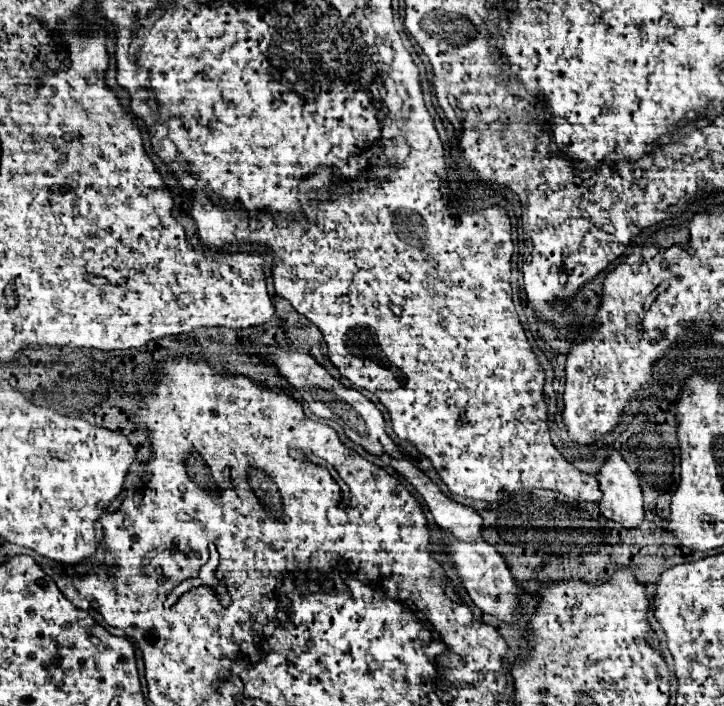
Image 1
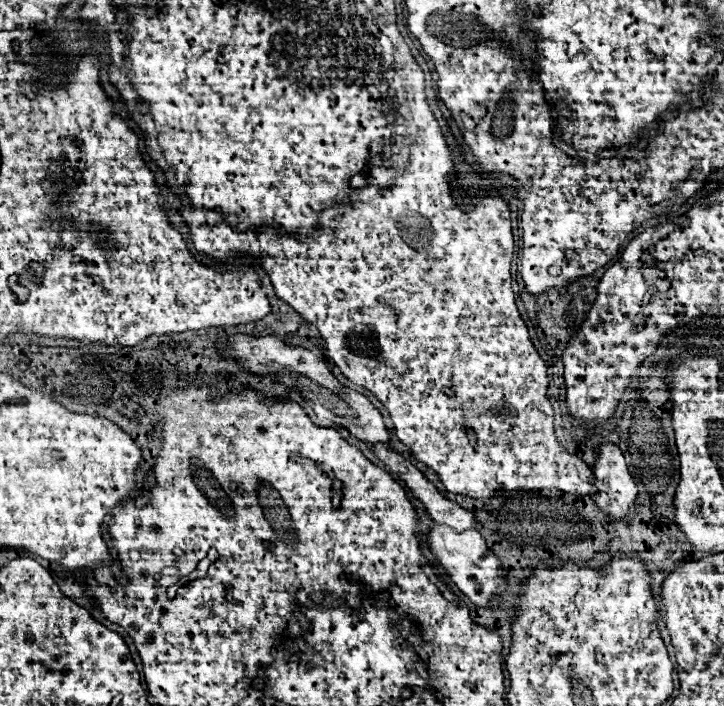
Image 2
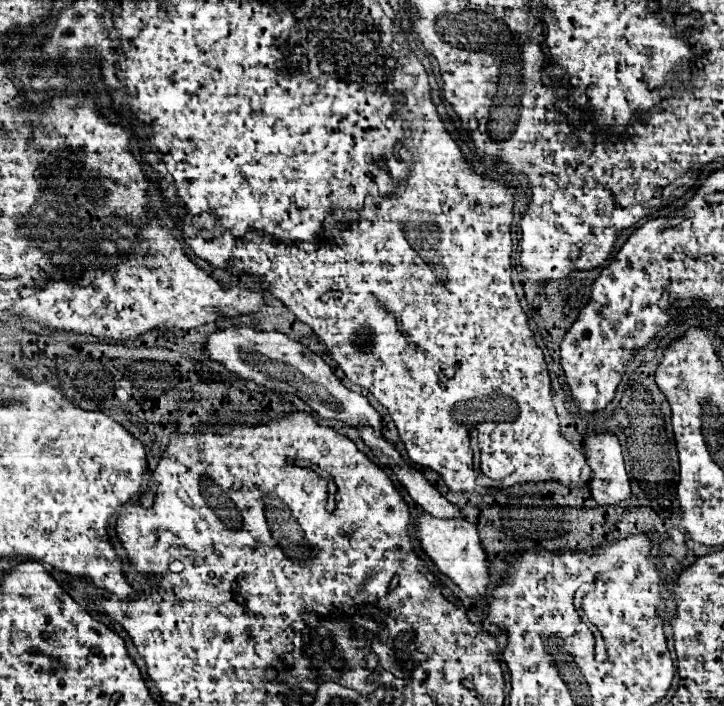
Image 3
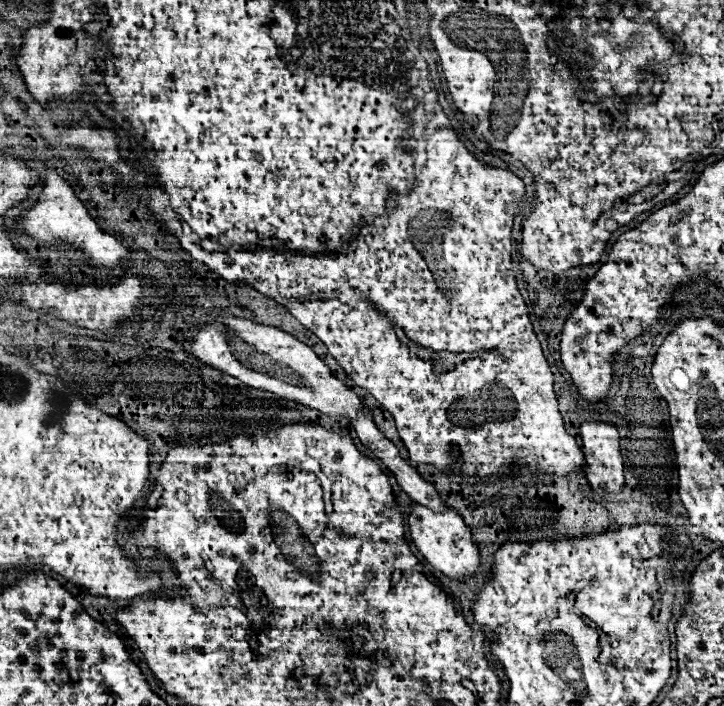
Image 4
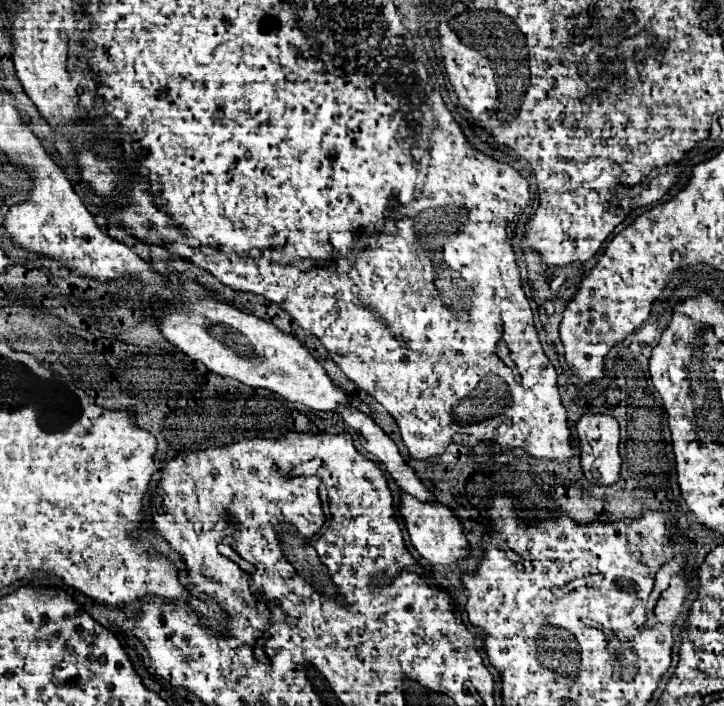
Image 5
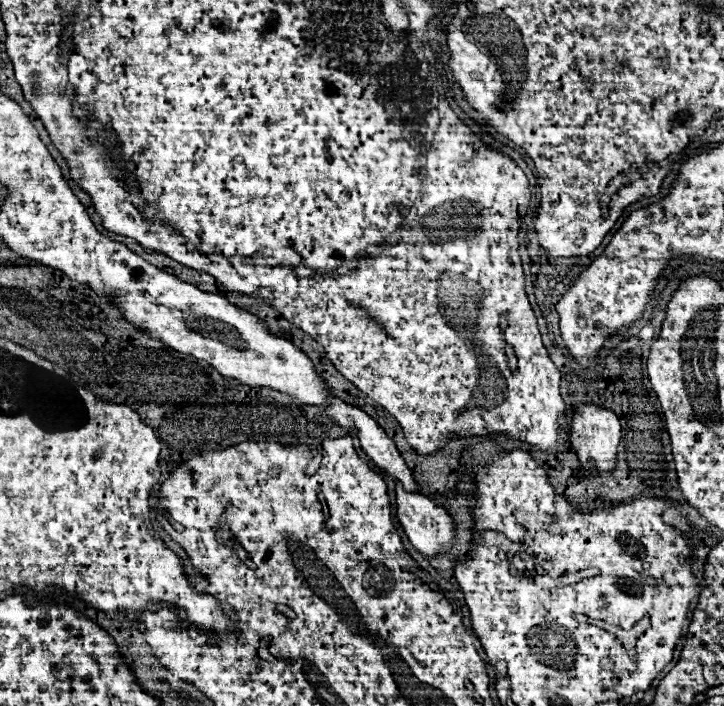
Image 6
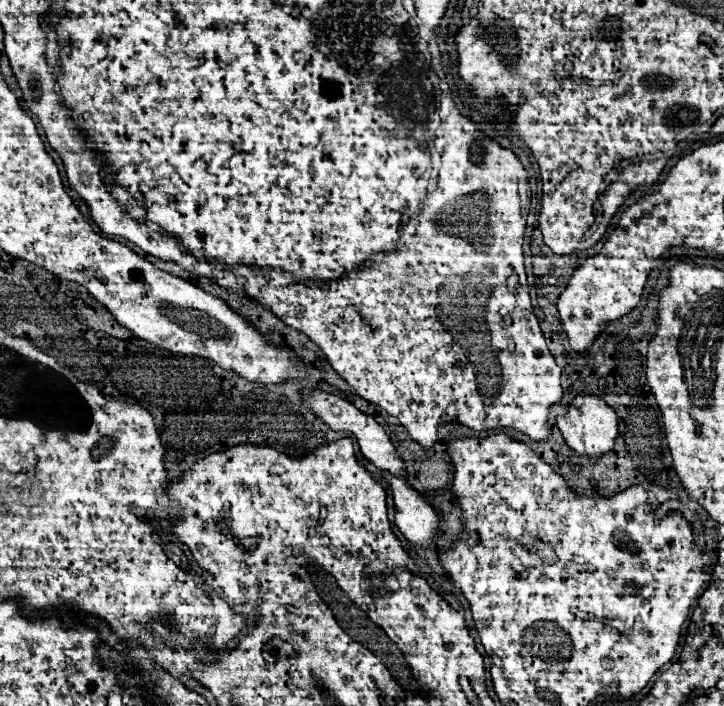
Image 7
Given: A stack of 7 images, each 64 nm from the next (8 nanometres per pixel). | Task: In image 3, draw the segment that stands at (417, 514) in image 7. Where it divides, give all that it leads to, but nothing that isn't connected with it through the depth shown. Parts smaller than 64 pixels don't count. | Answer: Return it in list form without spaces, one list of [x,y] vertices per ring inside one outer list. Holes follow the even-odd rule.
[[[422,512],[414,522],[414,530],[416,530],[416,540],[420,540],[422,550],[442,574],[446,574],[454,584],[458,584],[468,596],[472,598],[486,596],[486,586],[490,582],[488,560],[486,560],[486,554],[484,554],[484,548],[480,544],[474,524],[462,518],[446,520],[446,518],[434,518]]]

